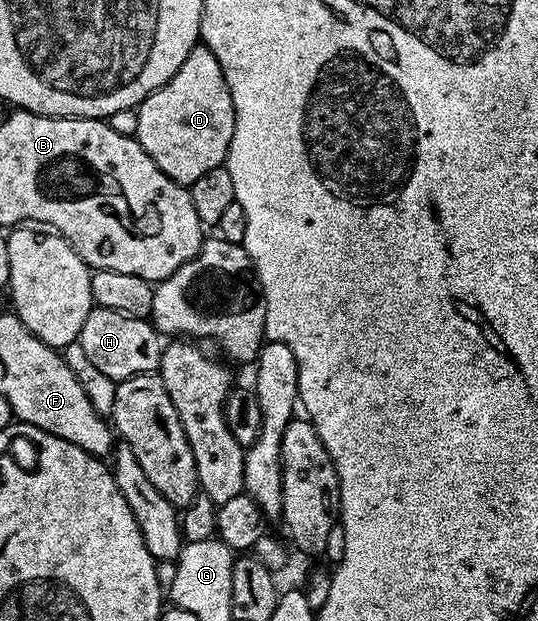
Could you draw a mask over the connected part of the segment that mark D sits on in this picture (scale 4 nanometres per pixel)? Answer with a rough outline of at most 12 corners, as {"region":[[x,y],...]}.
{"region":[[211,50],[137,108],[135,139],[177,184],[226,163],[235,106]]}

